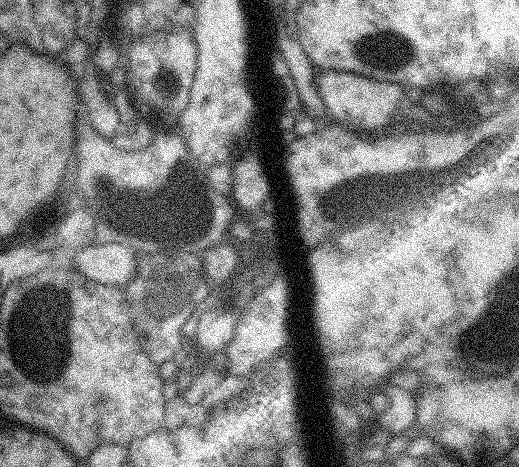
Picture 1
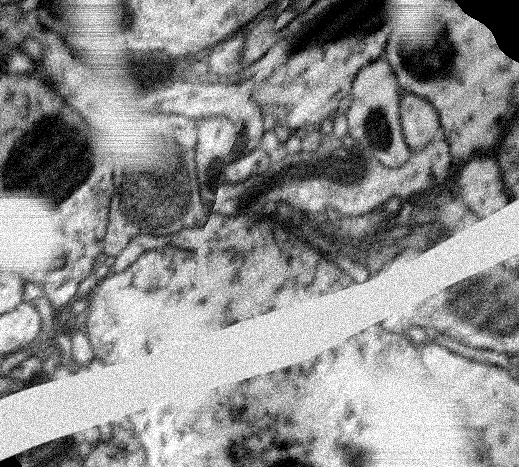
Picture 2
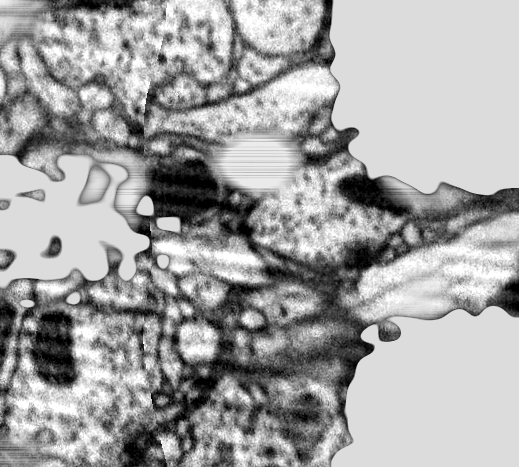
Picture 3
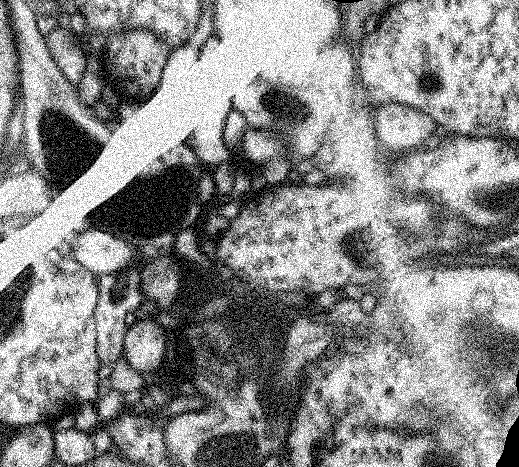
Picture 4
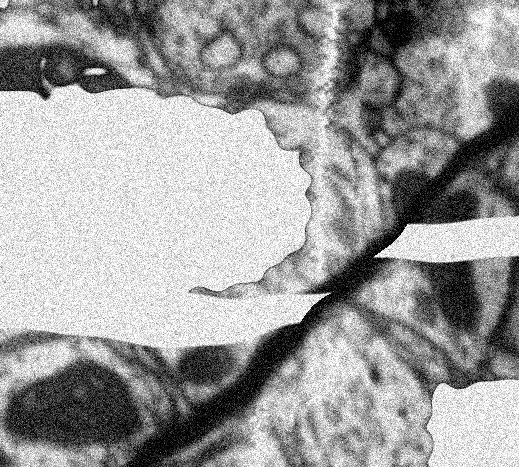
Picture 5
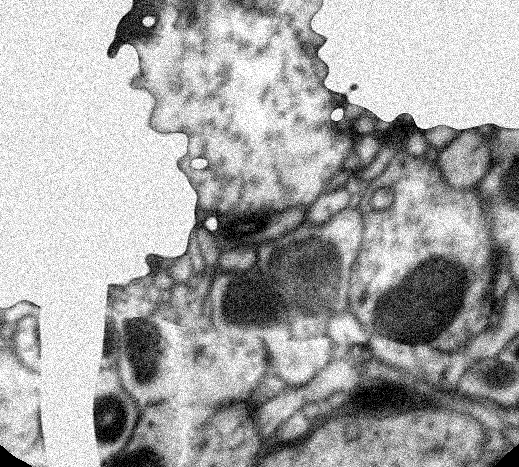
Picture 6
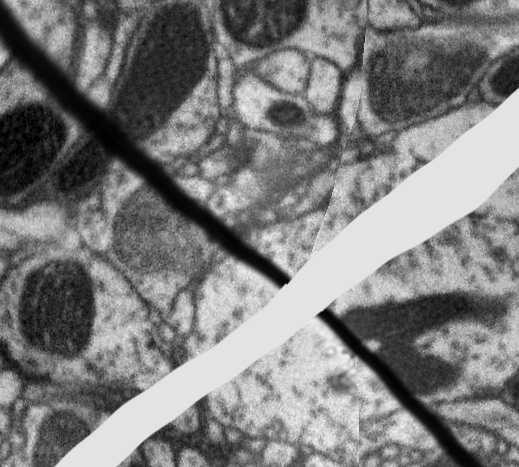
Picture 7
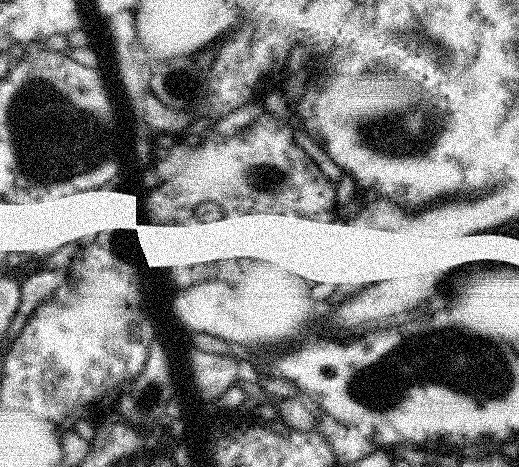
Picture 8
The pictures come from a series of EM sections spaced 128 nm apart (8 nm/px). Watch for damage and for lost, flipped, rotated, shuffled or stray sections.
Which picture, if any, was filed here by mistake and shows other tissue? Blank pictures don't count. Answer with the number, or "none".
none

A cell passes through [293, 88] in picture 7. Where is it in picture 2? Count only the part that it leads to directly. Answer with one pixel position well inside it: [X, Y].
[420, 124]

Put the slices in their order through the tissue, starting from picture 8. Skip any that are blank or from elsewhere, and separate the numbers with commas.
8, 5, 3, 4, 1, 6, 2, 7

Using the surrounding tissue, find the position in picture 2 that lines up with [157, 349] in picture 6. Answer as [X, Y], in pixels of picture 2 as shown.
[366, 112]

